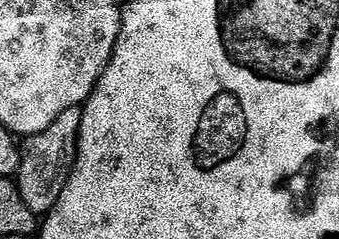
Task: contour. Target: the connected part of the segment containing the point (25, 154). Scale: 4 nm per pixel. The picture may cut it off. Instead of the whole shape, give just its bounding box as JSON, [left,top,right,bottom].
[16,108,82,216]

